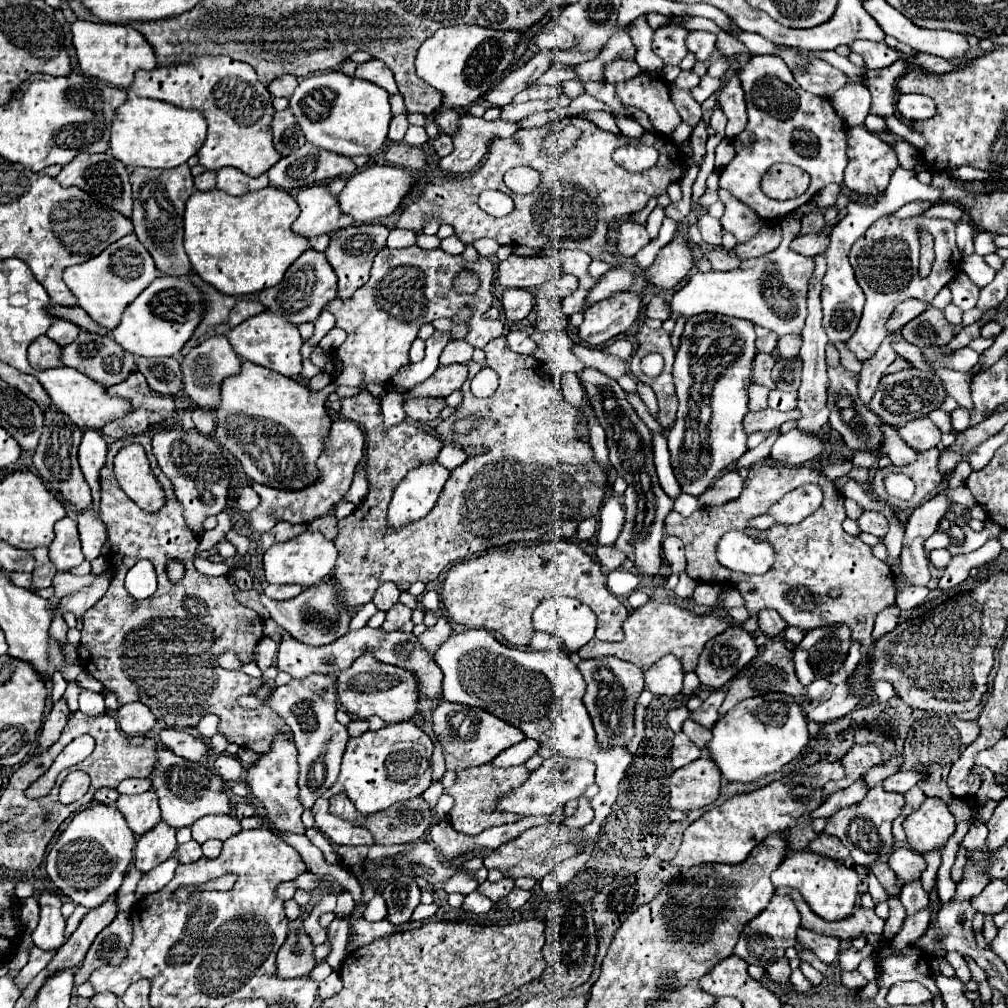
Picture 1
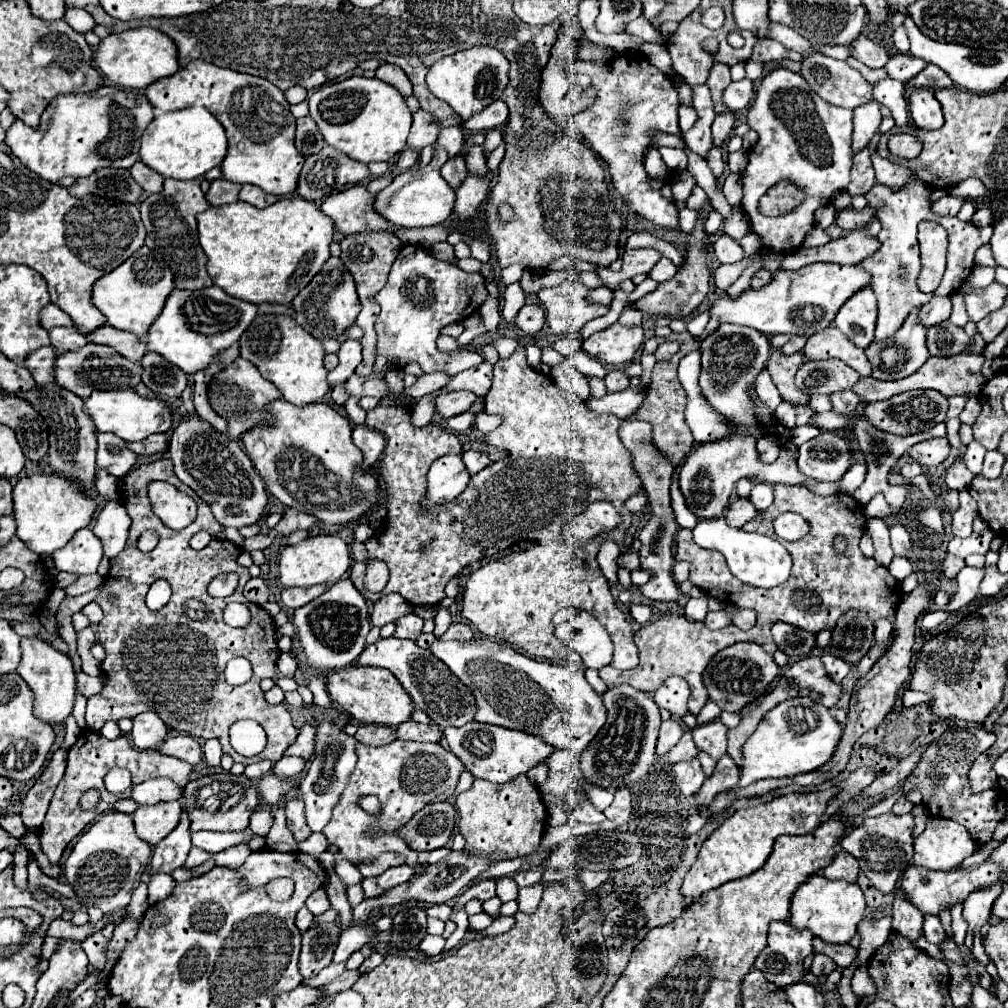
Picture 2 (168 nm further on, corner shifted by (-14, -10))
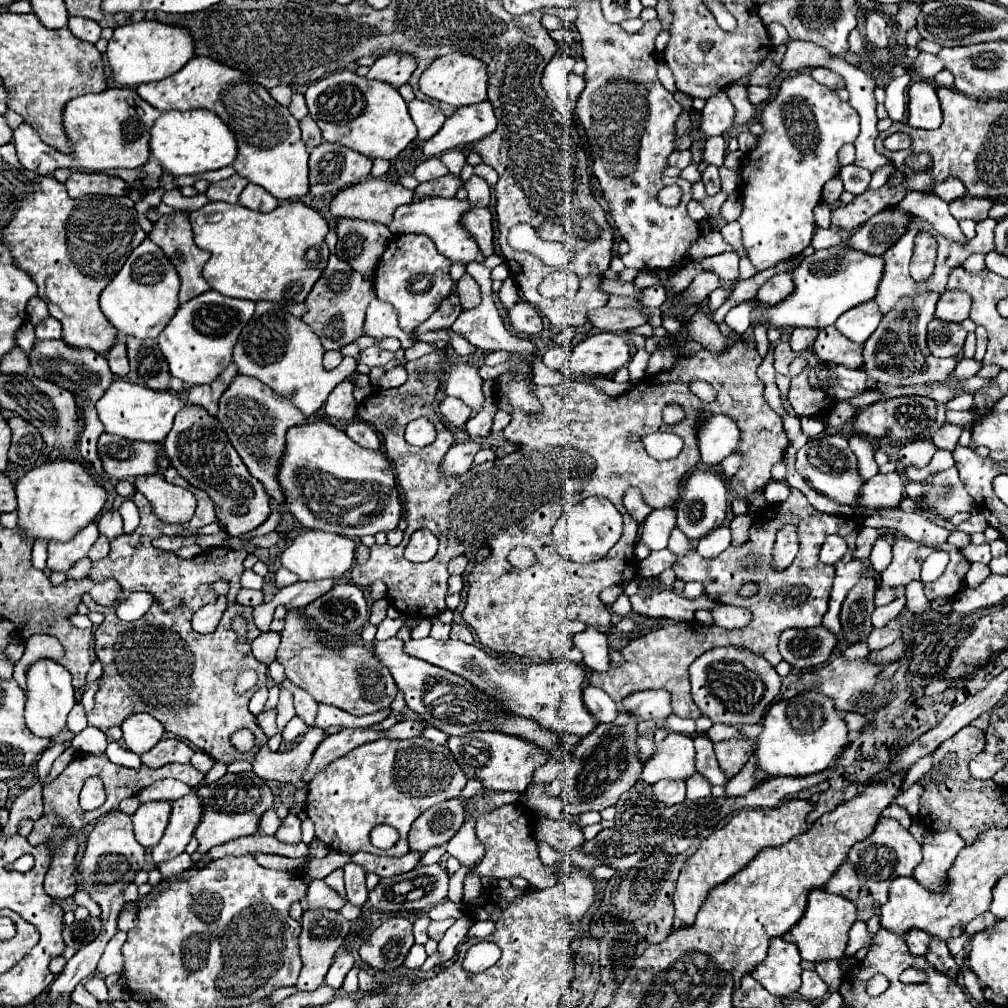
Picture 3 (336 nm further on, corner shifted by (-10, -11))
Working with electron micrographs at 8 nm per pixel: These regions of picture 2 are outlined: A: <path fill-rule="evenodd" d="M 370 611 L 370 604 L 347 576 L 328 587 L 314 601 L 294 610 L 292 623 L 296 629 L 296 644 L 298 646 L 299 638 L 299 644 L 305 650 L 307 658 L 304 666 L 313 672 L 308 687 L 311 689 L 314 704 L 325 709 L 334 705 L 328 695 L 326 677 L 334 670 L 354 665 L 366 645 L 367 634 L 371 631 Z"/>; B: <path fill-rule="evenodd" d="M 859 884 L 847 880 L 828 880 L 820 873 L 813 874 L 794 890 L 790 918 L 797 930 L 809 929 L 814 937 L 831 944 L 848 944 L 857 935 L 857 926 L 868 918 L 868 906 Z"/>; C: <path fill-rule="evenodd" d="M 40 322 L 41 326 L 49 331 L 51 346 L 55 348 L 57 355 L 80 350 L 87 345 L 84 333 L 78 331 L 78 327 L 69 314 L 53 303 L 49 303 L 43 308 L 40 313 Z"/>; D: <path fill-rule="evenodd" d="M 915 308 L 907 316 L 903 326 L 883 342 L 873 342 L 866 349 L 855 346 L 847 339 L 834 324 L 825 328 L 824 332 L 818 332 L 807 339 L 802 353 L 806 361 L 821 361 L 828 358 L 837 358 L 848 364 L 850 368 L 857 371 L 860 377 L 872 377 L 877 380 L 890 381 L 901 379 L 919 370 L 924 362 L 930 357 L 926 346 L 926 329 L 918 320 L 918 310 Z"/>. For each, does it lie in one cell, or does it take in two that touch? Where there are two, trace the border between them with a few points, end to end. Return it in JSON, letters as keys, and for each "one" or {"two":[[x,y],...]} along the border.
{"A":"one","B":"one","C":{"two":[[48,330],[52,327],[65,326],[77,331]]},"D":{"two":[[865,349],[864,354],[871,366],[872,376]]}}

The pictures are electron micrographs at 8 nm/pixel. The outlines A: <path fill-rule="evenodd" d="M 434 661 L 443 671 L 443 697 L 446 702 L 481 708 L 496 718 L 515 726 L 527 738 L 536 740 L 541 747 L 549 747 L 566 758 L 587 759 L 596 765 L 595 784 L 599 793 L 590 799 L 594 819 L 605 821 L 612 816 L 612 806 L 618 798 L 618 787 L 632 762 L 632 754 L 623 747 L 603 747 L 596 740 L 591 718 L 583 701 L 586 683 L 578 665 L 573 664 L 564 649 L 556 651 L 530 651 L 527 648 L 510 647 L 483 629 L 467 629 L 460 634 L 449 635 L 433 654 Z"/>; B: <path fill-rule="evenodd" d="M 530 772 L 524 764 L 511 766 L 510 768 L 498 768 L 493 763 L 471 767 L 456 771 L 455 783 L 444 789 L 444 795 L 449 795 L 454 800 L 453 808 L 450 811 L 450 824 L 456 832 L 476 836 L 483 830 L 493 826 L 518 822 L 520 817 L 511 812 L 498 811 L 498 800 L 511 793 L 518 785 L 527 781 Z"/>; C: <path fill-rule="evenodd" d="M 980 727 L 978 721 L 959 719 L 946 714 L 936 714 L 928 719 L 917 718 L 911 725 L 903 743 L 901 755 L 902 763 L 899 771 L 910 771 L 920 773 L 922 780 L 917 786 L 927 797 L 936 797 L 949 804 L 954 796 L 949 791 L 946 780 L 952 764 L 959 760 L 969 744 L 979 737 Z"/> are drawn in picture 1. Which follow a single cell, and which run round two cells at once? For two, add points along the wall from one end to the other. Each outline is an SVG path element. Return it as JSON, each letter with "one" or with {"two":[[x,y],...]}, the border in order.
{"A":"one","B":"one","C":"one"}

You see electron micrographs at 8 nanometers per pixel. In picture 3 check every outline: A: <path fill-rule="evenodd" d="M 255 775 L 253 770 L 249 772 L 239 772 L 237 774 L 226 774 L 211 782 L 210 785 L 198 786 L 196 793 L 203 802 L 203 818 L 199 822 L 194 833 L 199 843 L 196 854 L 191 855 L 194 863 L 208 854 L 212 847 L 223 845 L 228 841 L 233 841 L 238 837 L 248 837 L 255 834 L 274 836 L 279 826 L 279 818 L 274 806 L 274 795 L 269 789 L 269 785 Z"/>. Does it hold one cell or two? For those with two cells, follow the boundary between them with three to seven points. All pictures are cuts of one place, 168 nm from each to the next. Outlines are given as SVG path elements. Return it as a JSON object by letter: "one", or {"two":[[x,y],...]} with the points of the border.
{"A":{"two":[[274,807],[270,807],[260,817],[258,833]]}}

